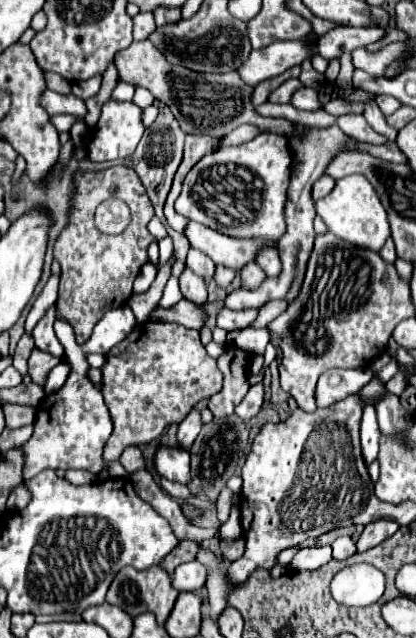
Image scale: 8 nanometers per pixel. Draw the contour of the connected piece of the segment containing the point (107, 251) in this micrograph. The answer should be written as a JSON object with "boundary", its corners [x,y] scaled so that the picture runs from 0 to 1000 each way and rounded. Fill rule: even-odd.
{"boundary":[[[262,262],[248,268],[219,268],[219,271],[180,271],[180,287],[185,287],[185,306],[175,315],[175,328],[171,328],[171,343],[161,359],[142,368],[137,381],[132,381],[132,406],[147,412],[147,444],[142,444],[142,469],[132,475],[137,484],[137,500],[161,500],[161,506],[171,506],[180,528],[190,538],[204,538],[219,528],[219,519],[228,513],[228,506],[262,487],[262,484],[281,484],[291,478],[305,475],[305,469],[320,459],[320,440],[334,431],[339,418],[353,412],[353,387],[368,378],[368,368],[353,362],[353,350],[368,340],[368,324],[363,315],[349,303],[349,293],[339,290],[334,277],[325,274],[325,268],[315,268],[315,262]],[[281,303],[281,312],[300,315],[315,328],[315,350],[305,353],[305,359],[286,368],[252,368],[228,356],[224,337],[238,318],[248,318],[252,312],[267,312]]]}

